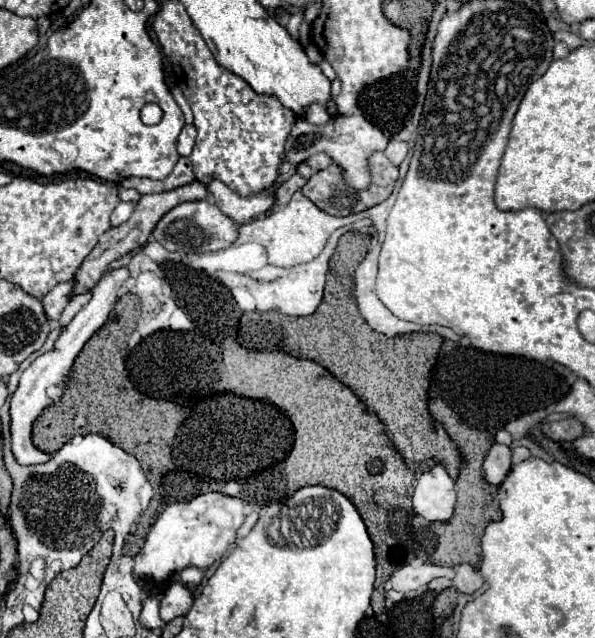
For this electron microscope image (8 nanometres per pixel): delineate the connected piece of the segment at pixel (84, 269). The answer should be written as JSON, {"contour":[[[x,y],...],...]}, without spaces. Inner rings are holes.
{"contour":[[[193,180],[191,184],[179,186],[179,188],[169,190],[169,192],[145,194],[145,196],[141,196],[141,200],[137,202],[135,212],[131,214],[131,218],[129,218],[125,224],[117,226],[117,228],[109,228],[109,230],[99,238],[97,246],[93,248],[93,252],[85,258],[85,262],[81,264],[81,268],[79,268],[77,274],[75,274],[75,280],[77,280],[77,292],[75,292],[75,294],[81,294],[81,292],[91,290],[91,288],[99,282],[99,278],[105,274],[107,266],[109,266],[113,260],[121,258],[123,254],[127,254],[129,250],[133,250],[133,248],[137,248],[137,246],[147,244],[149,234],[153,232],[157,220],[161,220],[161,216],[163,216],[165,212],[169,212],[169,210],[175,208],[177,204],[183,204],[183,202],[189,202],[189,200],[205,200],[205,198],[207,198],[207,186],[201,184],[199,180]]]}

